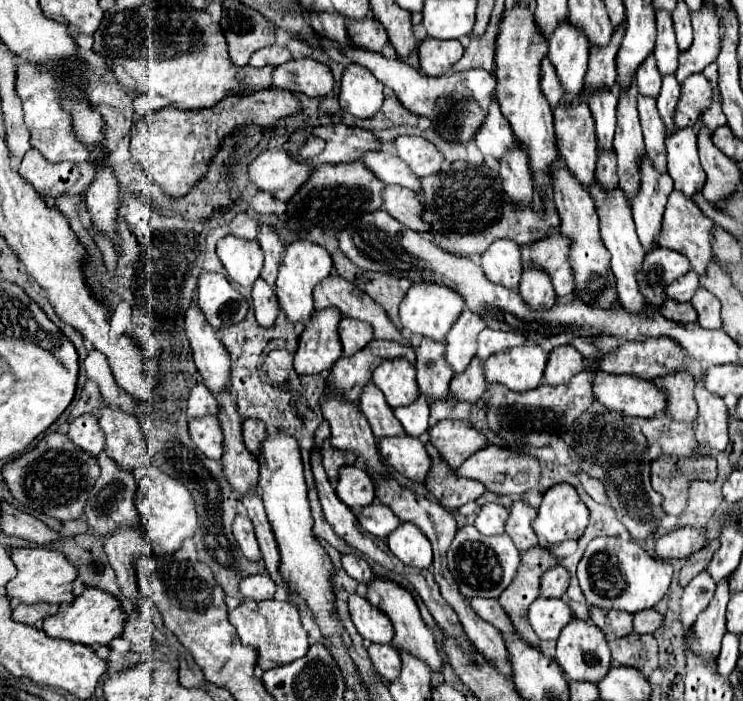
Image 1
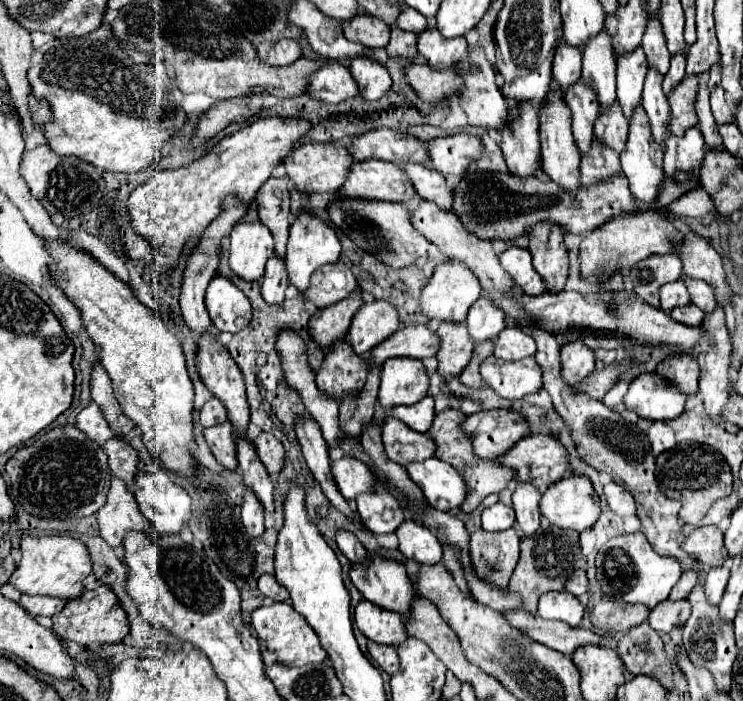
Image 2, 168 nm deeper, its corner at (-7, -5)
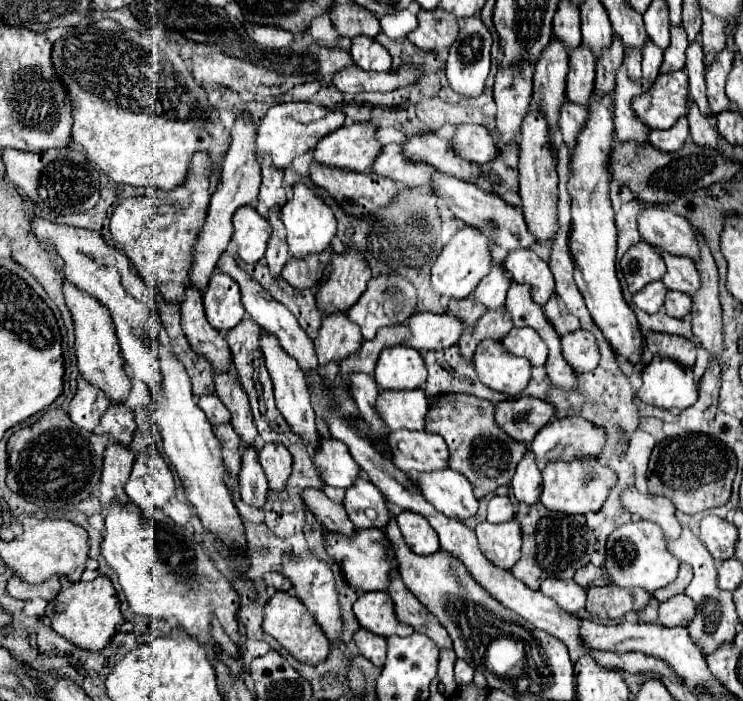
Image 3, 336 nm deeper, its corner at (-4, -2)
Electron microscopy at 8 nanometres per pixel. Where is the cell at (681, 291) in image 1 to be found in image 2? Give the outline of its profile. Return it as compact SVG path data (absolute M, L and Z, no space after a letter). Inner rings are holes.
M682 279L662 285L662 291L660 291L660 309L662 311L670 311L672 307L686 305L686 303L690 303L690 297L688 297L688 291L686 291L686 285L682 283Z

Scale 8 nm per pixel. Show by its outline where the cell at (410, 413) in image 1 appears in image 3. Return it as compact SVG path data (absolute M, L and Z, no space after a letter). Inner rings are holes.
M403 390L403 392L379 392L379 414L383 422L395 428L411 428L423 430L425 416L429 410L429 400L423 390Z

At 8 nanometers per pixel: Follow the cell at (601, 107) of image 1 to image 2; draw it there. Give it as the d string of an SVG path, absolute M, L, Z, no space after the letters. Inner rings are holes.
M606 29L590 39L590 47L584 51L582 79L596 91L600 105L608 107L616 101L616 61L614 51L610 51L610 37Z

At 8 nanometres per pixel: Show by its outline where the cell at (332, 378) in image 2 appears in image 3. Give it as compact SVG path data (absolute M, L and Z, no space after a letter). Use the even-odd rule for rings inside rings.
M339 312L339 316L323 316L319 334L315 338L315 352L317 352L319 366L327 366L331 362L341 364L345 358L359 352L361 342L363 342L363 336L361 336L359 328L355 328L355 324L351 324L351 320L347 320L347 314Z

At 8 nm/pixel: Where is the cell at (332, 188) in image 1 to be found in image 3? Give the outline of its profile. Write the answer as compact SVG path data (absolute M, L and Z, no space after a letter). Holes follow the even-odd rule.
M401 144L383 146L381 154L375 158L371 166L371 174L391 178L403 188L415 188L427 184L431 172L435 172L427 164L411 164L411 160L403 160Z

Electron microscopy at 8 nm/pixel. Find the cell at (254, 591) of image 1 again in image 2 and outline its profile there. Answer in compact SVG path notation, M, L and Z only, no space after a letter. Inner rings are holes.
M262 575L258 579L258 589L272 601L288 601L288 591L276 581L274 575Z

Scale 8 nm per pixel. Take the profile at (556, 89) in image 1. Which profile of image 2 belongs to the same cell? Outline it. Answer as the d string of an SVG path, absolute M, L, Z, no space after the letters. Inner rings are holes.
M558 43L554 53L554 85L562 91L568 89L574 81L580 79L582 69L582 51L574 51L574 47L566 47L566 43Z

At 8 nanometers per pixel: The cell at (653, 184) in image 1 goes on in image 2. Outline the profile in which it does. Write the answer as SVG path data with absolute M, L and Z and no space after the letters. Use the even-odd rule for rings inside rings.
M638 107L638 115L634 115L634 119L630 121L626 151L620 155L620 163L622 163L624 175L630 181L632 195L638 201L642 201L642 203L656 201L658 187L660 187L660 181L664 177L664 169L662 169L662 147L658 147L658 143L654 143L654 137L652 137L652 131L650 131L650 121L646 119L646 111L642 107Z

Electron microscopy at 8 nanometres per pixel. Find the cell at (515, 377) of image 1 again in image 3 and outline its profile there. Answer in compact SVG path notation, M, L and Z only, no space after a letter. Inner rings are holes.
M483 340L483 344L479 344L473 366L485 386L509 394L511 398L519 396L531 380L531 362L507 354L503 344L495 340Z

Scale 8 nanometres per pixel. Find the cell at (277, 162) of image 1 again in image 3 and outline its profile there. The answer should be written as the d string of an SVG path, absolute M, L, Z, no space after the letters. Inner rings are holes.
M369 122L345 124L323 136L311 150L313 162L359 174L371 168L371 160L379 152L381 144L375 140L375 126Z

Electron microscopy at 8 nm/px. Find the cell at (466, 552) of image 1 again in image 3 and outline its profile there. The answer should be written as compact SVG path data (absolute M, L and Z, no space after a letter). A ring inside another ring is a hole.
M517 520L503 524L481 522L475 528L479 550L503 570L511 570L521 556L521 528Z

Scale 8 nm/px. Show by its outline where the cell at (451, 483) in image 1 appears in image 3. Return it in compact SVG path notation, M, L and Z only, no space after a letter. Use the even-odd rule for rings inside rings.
M467 394L439 396L427 414L425 432L435 432L445 438L449 446L449 466L465 474L473 486L477 500L491 494L497 486L513 480L519 460L525 456L527 446L511 440L493 420L493 404Z

